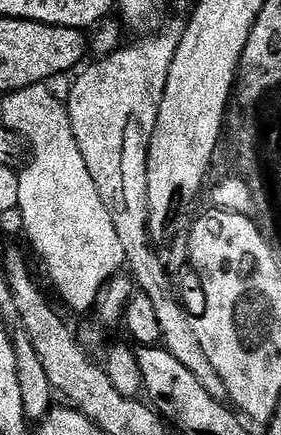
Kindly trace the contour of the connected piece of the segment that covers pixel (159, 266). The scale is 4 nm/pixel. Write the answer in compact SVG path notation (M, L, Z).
M182 23L170 24L162 29L161 34L144 39L147 40L144 44L135 44L132 48L120 47L111 55L98 59L97 64L88 63L74 77L76 80L71 88L71 97L66 97L65 103L73 122L77 146L81 146L81 158L85 158L85 166L89 166L89 174L93 174L97 194L101 194L101 202L105 202L109 218L113 218L113 226L117 229L117 238L121 238L129 268L131 264L129 275L135 281L138 291L153 302L153 310L157 310L162 347L201 382L213 399L223 402L227 400L225 386L217 370L213 370L213 362L205 358L205 349L201 347L201 342L197 342L195 320L189 313L183 312L183 304L175 293L174 282L171 281L172 273L162 259L159 261L147 229L149 142L157 126L167 71L169 66L173 66L173 58L177 54L177 46L184 30Z

